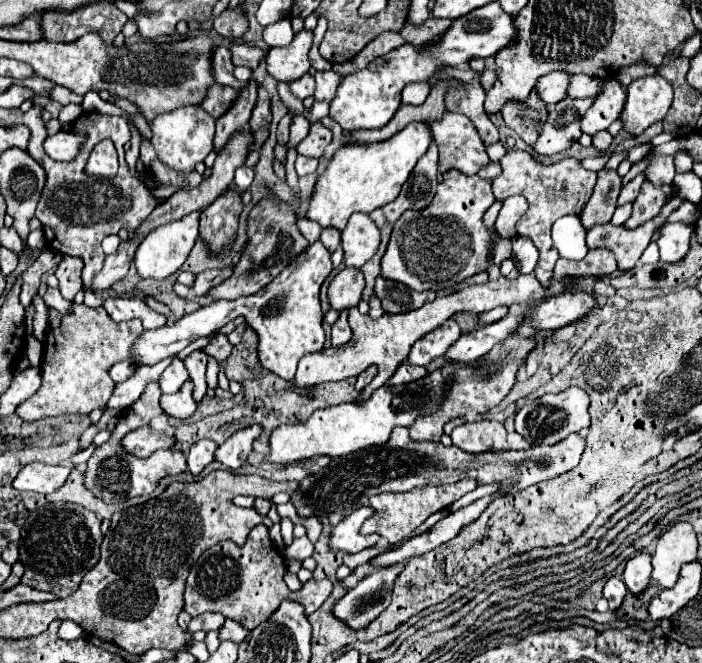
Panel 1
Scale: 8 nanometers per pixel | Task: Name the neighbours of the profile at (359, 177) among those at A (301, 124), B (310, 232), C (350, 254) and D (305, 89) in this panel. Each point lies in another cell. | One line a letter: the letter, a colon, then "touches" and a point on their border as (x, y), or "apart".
A: apart
B: touches (314, 221)
C: touches (350, 215)
D: apart

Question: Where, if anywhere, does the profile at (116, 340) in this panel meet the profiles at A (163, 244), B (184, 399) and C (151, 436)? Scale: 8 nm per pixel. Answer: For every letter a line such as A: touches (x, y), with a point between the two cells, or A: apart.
A: apart
B: apart
C: apart

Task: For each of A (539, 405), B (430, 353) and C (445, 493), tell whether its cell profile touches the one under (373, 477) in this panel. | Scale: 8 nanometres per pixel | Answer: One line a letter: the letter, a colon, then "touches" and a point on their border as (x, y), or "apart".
A: touches (557, 442)
B: apart
C: touches (423, 485)

